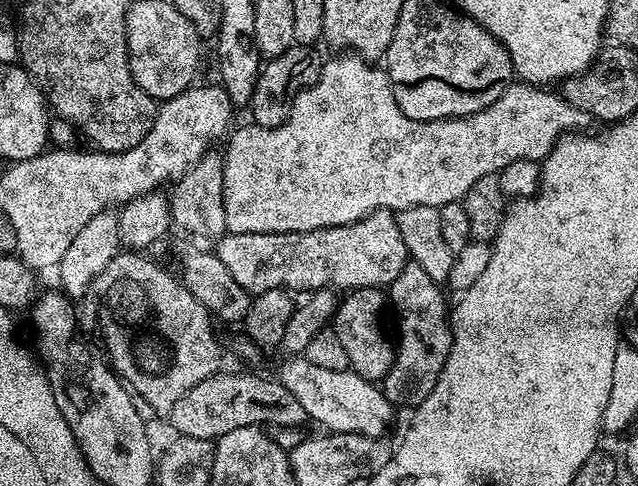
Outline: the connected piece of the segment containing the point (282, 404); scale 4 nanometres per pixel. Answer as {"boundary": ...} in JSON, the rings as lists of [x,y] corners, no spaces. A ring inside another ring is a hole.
{"boundary":[[[223,370],[201,382],[197,382],[193,386],[193,390],[189,390],[181,398],[177,398],[177,403],[173,406],[169,419],[178,435],[214,442],[219,437],[229,434],[229,430],[237,430],[238,428],[254,428],[256,426],[300,427],[307,420],[307,415],[301,406],[301,402],[297,402],[297,398],[293,398],[293,394],[289,390],[285,390],[285,386],[279,383],[278,379],[266,380],[263,376],[238,376],[235,372]]]}

